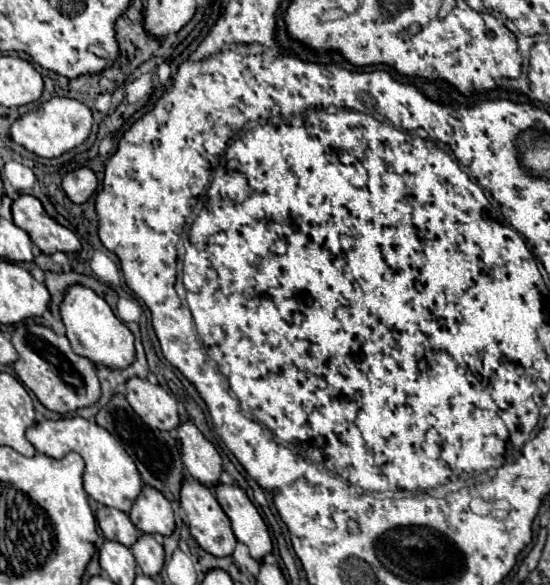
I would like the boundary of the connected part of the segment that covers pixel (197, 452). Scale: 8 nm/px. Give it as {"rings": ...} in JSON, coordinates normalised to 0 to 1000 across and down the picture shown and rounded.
{"rings":[[[338,720],[324,730],[324,750],[331,791],[345,815],[375,832],[393,832],[404,809],[404,785],[393,764],[360,737],[349,720]]]}

